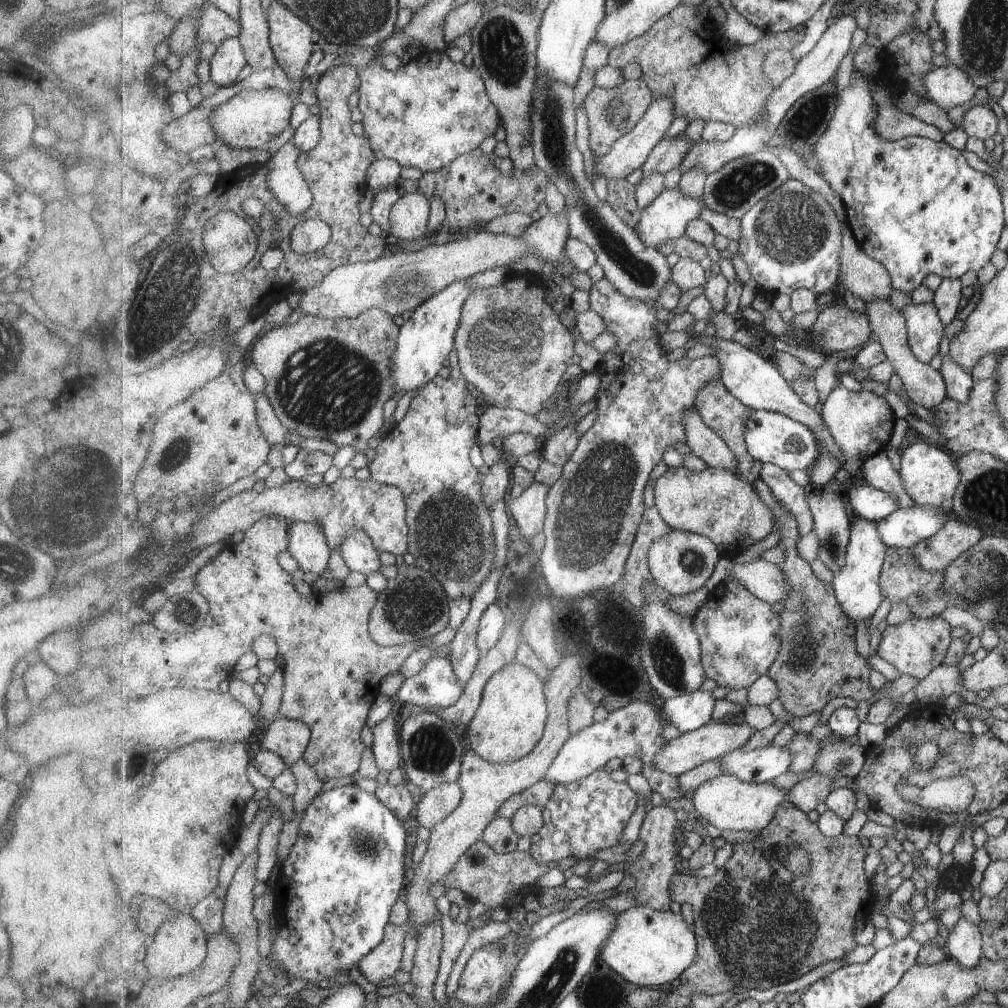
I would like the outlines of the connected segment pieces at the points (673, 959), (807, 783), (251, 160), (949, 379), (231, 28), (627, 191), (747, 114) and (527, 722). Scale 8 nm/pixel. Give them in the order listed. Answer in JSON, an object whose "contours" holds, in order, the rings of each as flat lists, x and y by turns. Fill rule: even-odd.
{"contours":[[[635,905,619,914,615,929,603,946,602,960,624,980,635,984,637,987,656,988,659,990,665,984,680,979,698,959,698,938,693,928,685,921,681,912,659,911,649,906]],[[813,770,813,774,809,777,806,777,803,781,800,781,796,786,791,788,791,791,788,792,786,801,791,802,797,809,800,809,802,812,808,813,813,812,817,806,821,803,825,803,829,794,832,792,833,778,828,775,820,774]],[[218,143,215,151,220,176,248,165,265,164,271,156,266,149,235,149,224,143]],[[944,345,941,347,939,354,943,361,940,372,946,381,948,398,966,404,971,399,976,381,969,372,965,371,950,358,949,352,949,346]],[[209,5,200,17,198,41,212,43,219,47,225,40,240,37,242,25,227,12]],[[618,179,608,182,607,203,618,213,626,224,629,224,636,230,642,209,636,200,636,188,633,184,629,184,627,180]],[[679,4,670,15,655,24,644,36,635,38,610,52,608,65,615,69,625,68,635,62,641,66,642,77,656,98,670,95,674,99,676,117,684,117,689,123,701,119,732,123,737,129,757,123,766,112,771,96,776,92,772,81,764,73,767,54,753,45,733,45,719,36,719,25,700,18,699,7]],[[520,662,509,664,486,685,480,708,466,730,466,745,494,764,522,760,540,744,548,717,546,684,530,667]]]}

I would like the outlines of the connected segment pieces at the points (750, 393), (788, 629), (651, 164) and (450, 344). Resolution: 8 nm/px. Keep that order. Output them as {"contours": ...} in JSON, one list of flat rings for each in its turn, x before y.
{"contours":[[[692,330,689,331,689,337,698,337,697,343,706,343,712,350,716,350,713,354,721,362,723,368,721,377,723,384,742,404,745,404,752,410,764,409,768,412,782,413,799,423,805,424,816,435,818,442,823,448,829,450,841,462,844,462,842,460,841,448,835,443,833,439,834,435,829,431,821,414,815,407,807,405,799,397,799,394,796,394,791,384,783,377,778,366,771,364,769,360,765,360,759,352,755,352,751,348,745,348,745,346,738,344,736,341,722,340,716,338,715,335,708,338,701,338,700,335,693,334]],[[761,478,755,480,752,486,771,508,775,516,775,525,780,533,778,543,785,548,785,561,779,566,785,574,790,590,788,596,781,602,785,609,779,615,782,623,780,632,782,647,768,675,778,685,781,692,779,700,788,716,786,720,776,720,766,730,755,732,746,743,746,750,769,747,773,738,791,722,792,717,806,717,814,712,821,712,833,698,847,697,855,701,869,702,871,696,875,694,869,682,872,667,858,652,856,645,858,634,856,623,847,616,837,601,834,586,820,579,814,572,811,562,799,553,798,543,802,534,798,518,782,505,770,486]],[[685,134,671,139,664,139,651,152,647,163,641,168,642,178,651,177,654,173,665,175,666,172,674,168,681,168,684,158,691,151,691,148,696,142,690,141,685,137]],[[457,280,421,304,401,327,398,351,393,356,397,399,407,392,425,387,448,366,448,357,455,350,455,336,462,322,464,305,473,292,467,280]]]}

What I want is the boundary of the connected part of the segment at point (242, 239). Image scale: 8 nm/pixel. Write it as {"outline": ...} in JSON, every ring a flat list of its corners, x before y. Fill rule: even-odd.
{"outline":[[224,212,207,224,204,244,217,272,237,274,255,258,259,240,244,218]]}

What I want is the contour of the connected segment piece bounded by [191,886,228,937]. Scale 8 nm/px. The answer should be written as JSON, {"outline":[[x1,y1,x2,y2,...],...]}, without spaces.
{"outline":[[219,886,208,898,199,902,192,916,203,926,203,931,211,937,224,930,224,909,228,888]]}

